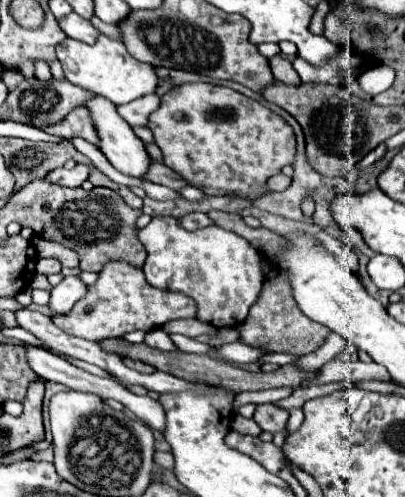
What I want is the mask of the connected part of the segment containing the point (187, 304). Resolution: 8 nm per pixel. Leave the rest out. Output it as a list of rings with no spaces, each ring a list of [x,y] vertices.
[[[109,261],[99,271],[97,283],[87,287],[87,295],[79,299],[69,315],[53,317],[53,323],[65,333],[89,341],[115,339],[129,331],[153,331],[173,319],[197,317],[197,303],[177,291],[157,289],[147,283],[145,273],[125,261]]]

